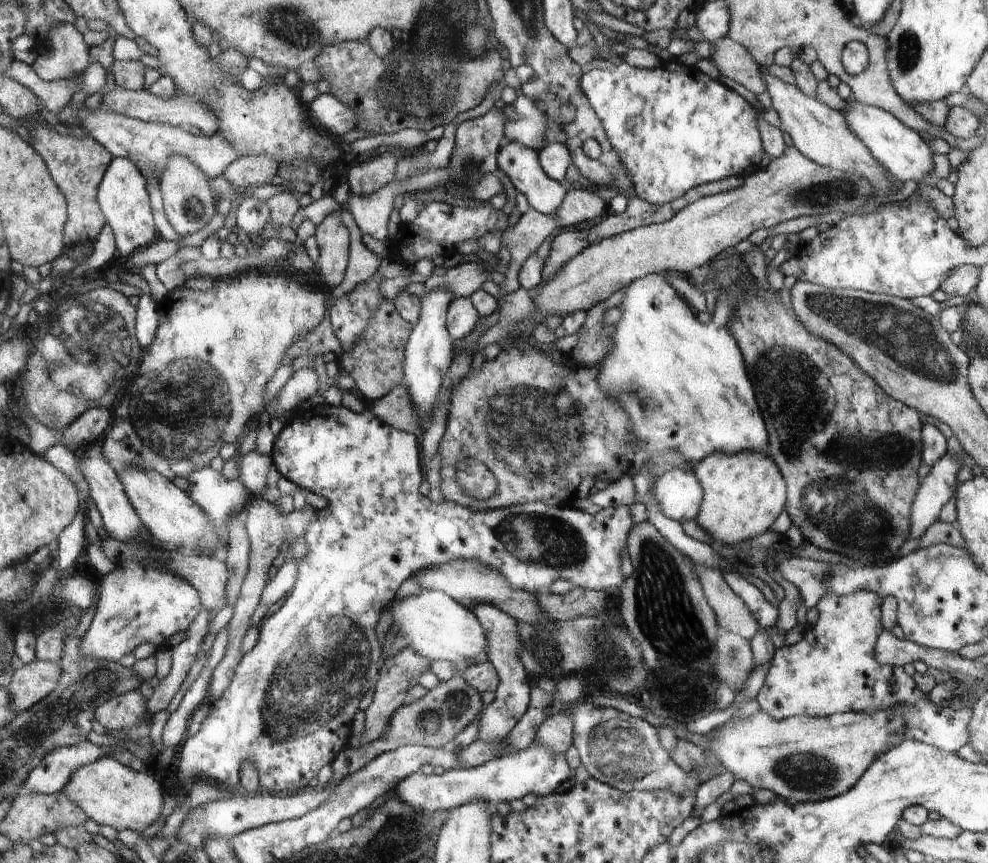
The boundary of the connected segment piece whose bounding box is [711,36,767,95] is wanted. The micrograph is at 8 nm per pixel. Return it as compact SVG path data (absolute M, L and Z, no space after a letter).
M727 36L713 43L713 46L715 52L711 60L718 67L721 75L741 84L755 95L767 90L762 67L744 46L733 42Z

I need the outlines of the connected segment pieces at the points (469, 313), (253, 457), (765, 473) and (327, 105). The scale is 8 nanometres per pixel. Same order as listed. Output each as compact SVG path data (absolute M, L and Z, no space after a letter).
M470 297L453 298L448 309L448 330L454 341L462 341L476 328L479 314Z
M256 450L239 458L239 479L247 490L256 498L262 498L269 486L269 466L272 459Z
M745 449L729 454L710 454L693 466L705 492L696 522L726 545L734 545L768 531L770 524L786 506L786 484L775 460L764 451Z
M330 93L319 95L310 103L310 111L319 129L326 129L327 133L333 133L338 138L344 137L359 122L359 113Z

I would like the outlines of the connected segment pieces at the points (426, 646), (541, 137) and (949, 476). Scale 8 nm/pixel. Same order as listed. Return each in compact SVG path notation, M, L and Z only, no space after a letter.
M424 589L416 595L390 602L384 610L389 610L392 615L391 626L398 629L397 634L404 637L414 652L423 658L453 662L460 673L488 656L488 639L480 620L472 610L467 610L444 592Z
M525 95L518 96L512 106L515 110L515 119L510 121L507 118L505 138L532 150L540 150L544 146L545 134L549 126L546 115Z
M946 454L926 478L914 502L913 536L920 538L938 518L942 507L949 501L959 482L956 478L961 464Z

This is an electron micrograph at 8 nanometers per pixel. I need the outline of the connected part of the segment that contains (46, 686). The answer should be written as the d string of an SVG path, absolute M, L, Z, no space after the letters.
M36 659L30 665L18 663L12 675L9 692L18 713L34 709L58 689L63 669L61 664Z

